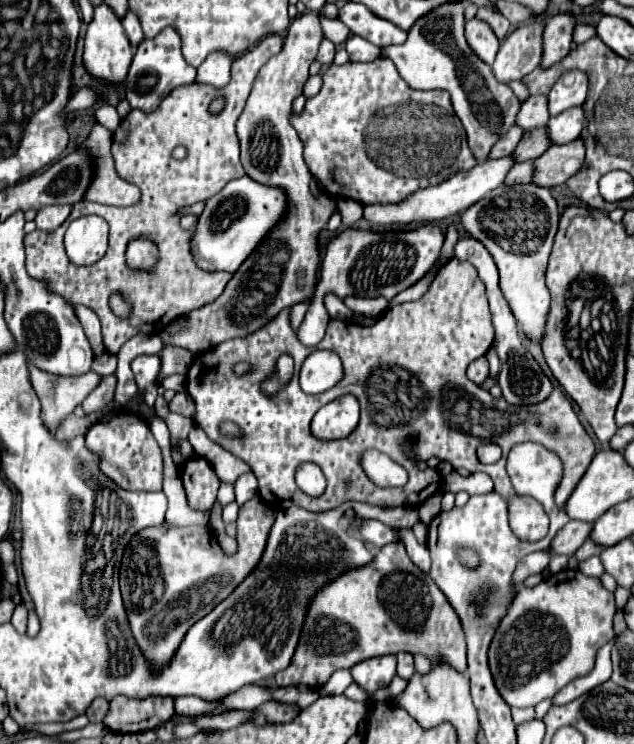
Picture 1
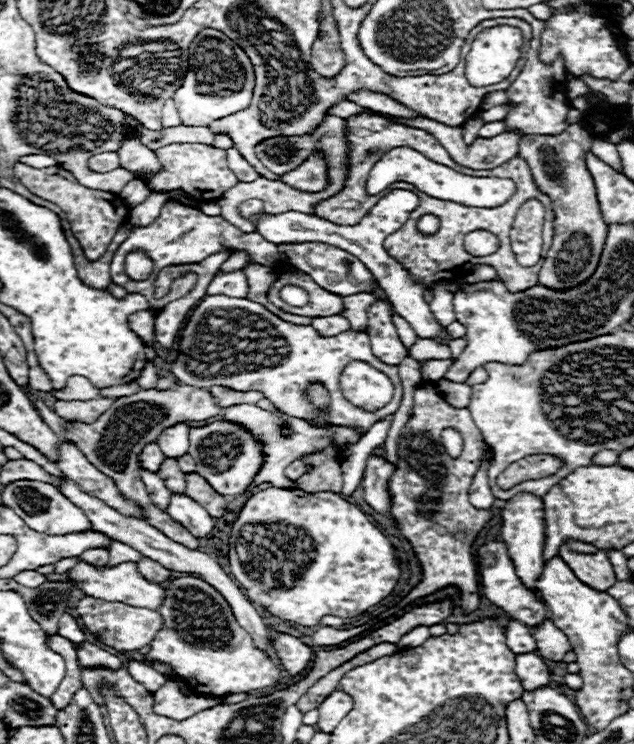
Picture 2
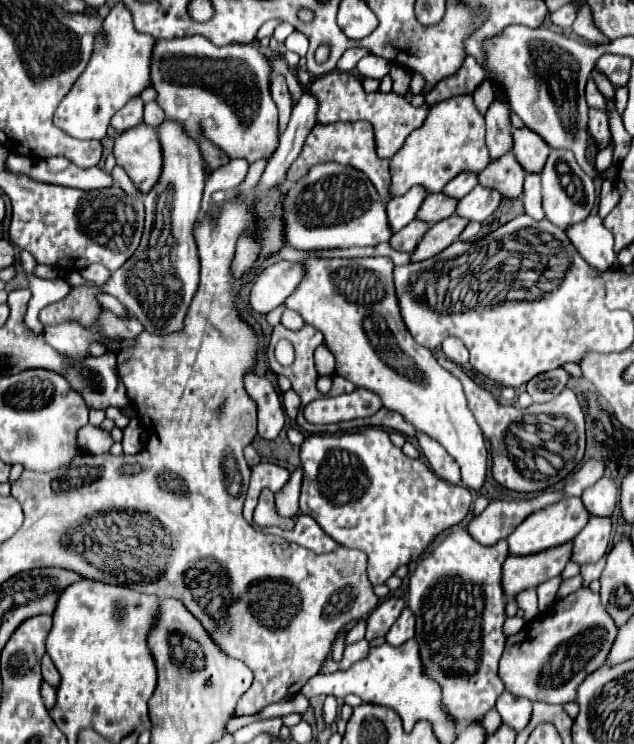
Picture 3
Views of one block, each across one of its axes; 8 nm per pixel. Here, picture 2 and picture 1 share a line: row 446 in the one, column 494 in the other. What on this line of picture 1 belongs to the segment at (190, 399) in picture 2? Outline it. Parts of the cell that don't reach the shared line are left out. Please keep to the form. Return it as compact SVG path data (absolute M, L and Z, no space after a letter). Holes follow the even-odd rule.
M462 2L444 4L432 10L426 18L418 20L410 28L408 40L404 44L384 48L384 56L396 64L398 74L406 80L408 86L416 90L440 88L450 92L454 112L464 124L468 144L478 162L484 162L498 138L512 128L520 110L520 100L514 96L510 86L498 82L492 76L490 66L480 62L480 58L476 58L476 54L466 44Z

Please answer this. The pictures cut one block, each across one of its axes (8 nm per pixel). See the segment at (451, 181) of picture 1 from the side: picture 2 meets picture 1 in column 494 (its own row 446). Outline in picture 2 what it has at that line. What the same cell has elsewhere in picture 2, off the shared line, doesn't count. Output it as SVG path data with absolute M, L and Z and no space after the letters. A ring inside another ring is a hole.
M180 422L180 424L174 424L174 426L166 428L166 430L158 436L156 444L158 444L160 450L164 452L164 456L178 458L178 456L186 454L186 452L188 452L188 446L190 446L190 442L188 442L188 426Z

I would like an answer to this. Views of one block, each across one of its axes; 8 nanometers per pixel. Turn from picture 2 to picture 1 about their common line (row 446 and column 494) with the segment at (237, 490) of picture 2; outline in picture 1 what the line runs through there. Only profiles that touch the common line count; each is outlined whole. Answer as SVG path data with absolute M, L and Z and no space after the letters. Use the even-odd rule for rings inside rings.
M534 184L498 186L498 190L492 190L486 198L470 206L460 220L464 232L482 242L492 254L500 270L500 288L522 326L522 332L534 342L542 340L550 308L550 292L544 284L544 272L558 230L558 220L558 204L550 190Z

